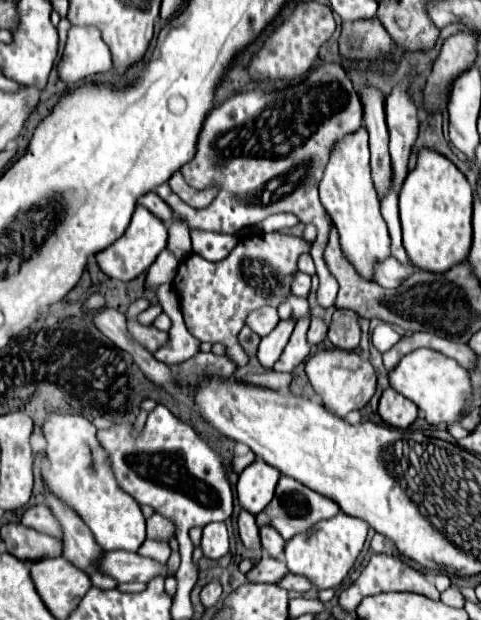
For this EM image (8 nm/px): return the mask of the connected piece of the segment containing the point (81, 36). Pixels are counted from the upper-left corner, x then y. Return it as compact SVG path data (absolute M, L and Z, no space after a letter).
M71 26L61 64L57 66L61 80L65 84L77 84L111 68L111 52L101 40L101 32L89 26Z

